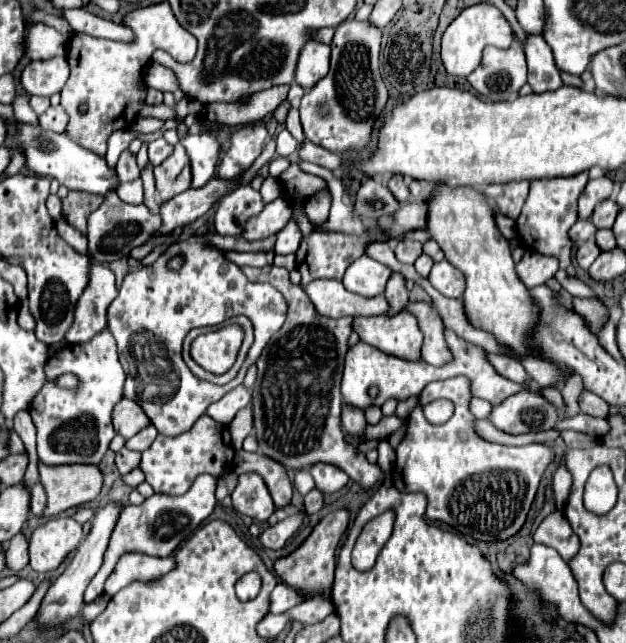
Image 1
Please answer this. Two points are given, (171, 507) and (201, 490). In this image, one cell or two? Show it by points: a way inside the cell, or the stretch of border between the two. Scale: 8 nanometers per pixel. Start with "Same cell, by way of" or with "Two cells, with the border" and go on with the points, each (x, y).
Same cell, by way of (186, 500)

